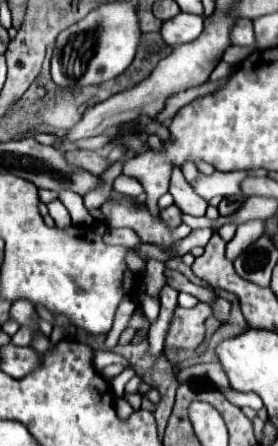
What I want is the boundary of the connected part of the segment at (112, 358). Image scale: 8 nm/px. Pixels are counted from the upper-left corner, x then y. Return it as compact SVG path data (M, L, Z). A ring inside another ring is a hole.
M94 351L94 357L92 357L92 365L94 367L98 367L98 371L102 371L106 365L110 365L110 363L122 363L122 365L130 365L126 359L120 359L120 355L116 355L116 353L112 353L112 351Z

